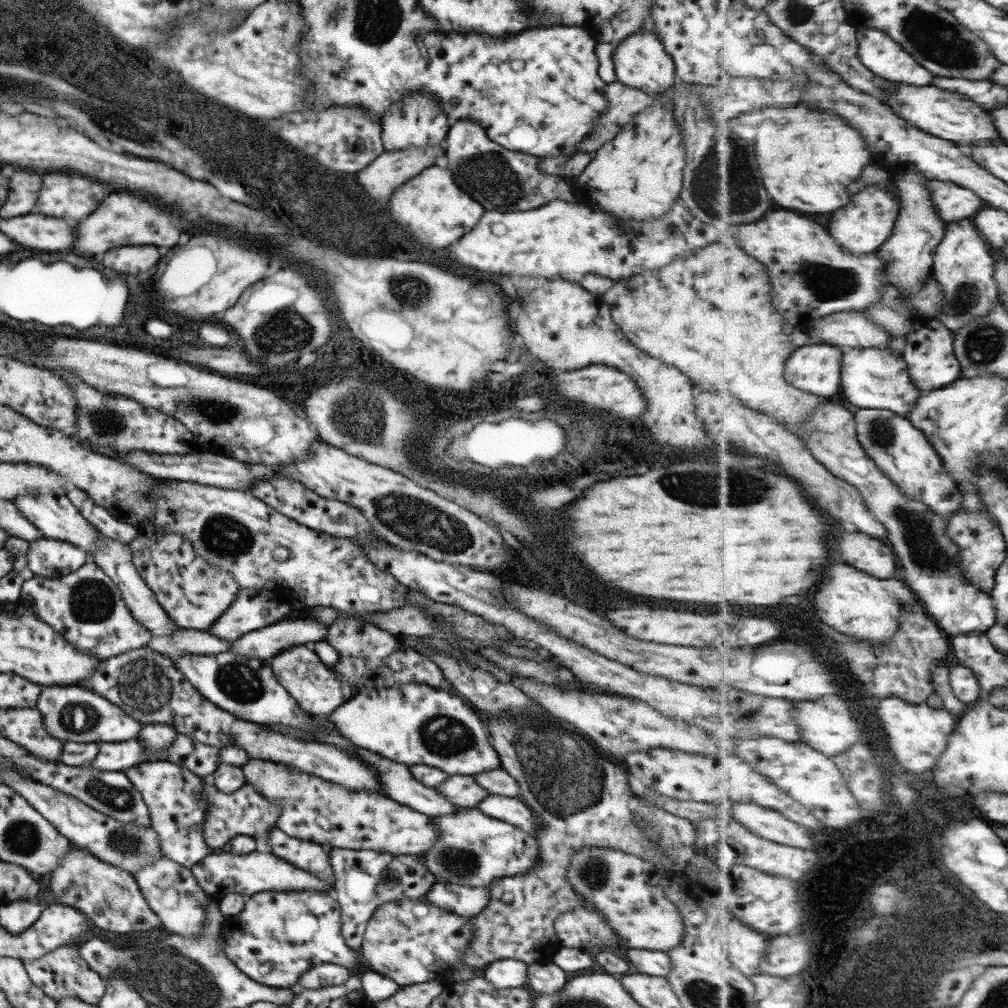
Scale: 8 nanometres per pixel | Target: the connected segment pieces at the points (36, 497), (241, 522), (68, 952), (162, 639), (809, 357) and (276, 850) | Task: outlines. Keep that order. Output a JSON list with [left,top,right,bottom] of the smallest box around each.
[[9,492,98,560],[144,479,408,616],[21,945,105,1005],[146,628,230,661],[786,340,844,396],[267,827,331,880]]

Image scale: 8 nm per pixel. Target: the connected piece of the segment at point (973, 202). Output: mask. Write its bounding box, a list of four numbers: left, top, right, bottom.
[928,180,983,222]

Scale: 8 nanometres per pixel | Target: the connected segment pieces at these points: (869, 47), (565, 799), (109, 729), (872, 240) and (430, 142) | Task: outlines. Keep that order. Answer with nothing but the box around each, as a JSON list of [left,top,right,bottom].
[[858,28,936,86],[450,711,671,976],[34,685,143,743],[831,186,901,255],[380,92,450,151]]

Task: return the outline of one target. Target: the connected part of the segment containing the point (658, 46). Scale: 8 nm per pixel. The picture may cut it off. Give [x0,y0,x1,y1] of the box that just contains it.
[612,30,676,95]

